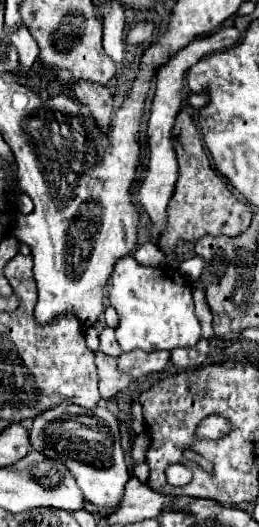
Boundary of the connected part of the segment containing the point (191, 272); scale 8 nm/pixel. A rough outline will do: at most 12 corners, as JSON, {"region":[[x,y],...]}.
{"region":[[203,258],[181,262],[179,270],[195,282],[203,272]]}

